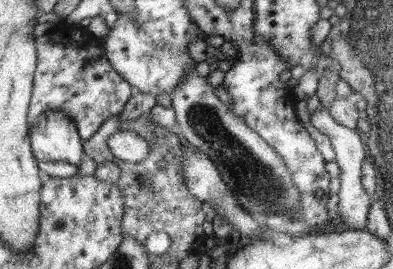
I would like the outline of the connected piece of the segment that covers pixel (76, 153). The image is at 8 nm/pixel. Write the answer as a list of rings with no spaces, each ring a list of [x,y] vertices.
[[[50,110],[31,126],[31,147],[38,161],[67,162],[77,167],[85,155],[76,121],[61,110]]]

